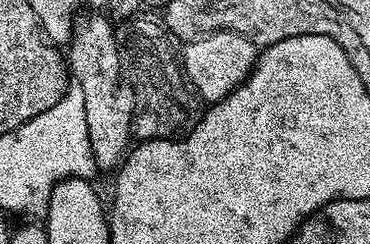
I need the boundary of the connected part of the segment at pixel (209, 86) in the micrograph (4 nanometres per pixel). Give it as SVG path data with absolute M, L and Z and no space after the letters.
M210 31L198 38L188 40L179 58L185 69L185 77L202 100L212 105L227 97L253 72L257 66L259 48L247 37L230 31Z

